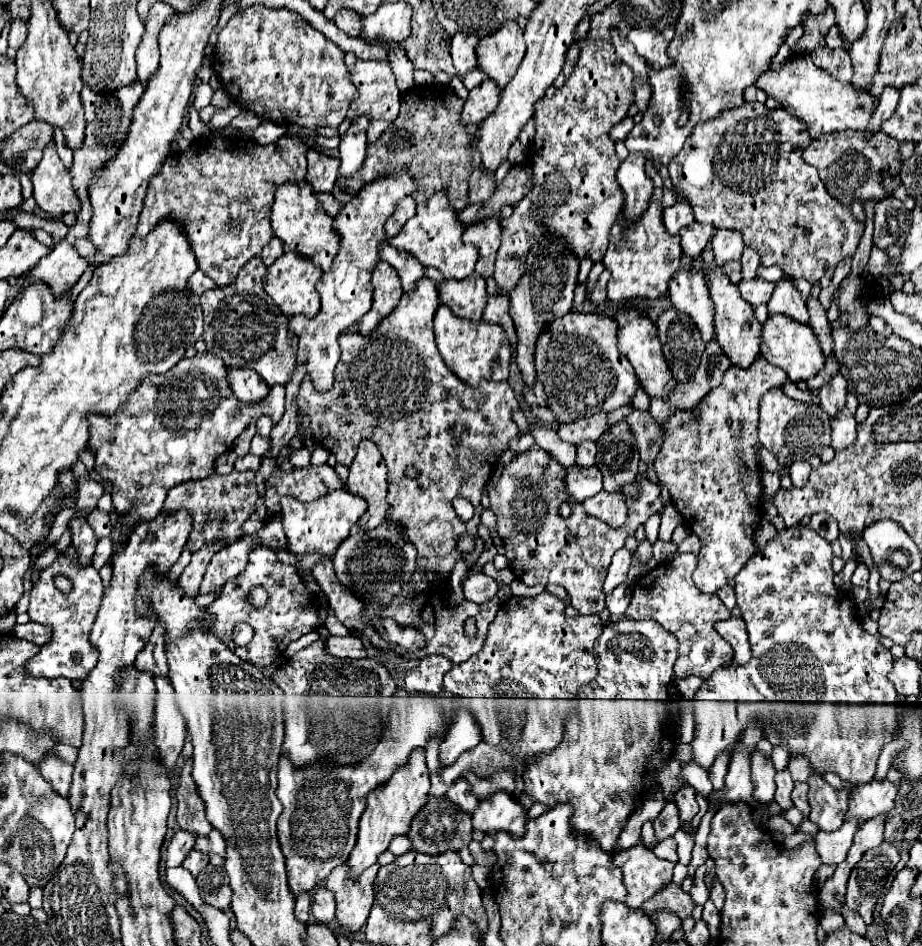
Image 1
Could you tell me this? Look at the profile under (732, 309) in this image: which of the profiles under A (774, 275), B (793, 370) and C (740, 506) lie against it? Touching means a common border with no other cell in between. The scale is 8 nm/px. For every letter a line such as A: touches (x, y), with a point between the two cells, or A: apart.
A: apart
B: touches (760, 339)
C: touches (745, 368)

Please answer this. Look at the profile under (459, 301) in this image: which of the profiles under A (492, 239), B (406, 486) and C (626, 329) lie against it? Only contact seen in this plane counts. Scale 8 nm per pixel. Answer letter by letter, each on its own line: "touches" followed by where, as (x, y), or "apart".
A: touches (480, 275)
B: touches (438, 295)
C: apart

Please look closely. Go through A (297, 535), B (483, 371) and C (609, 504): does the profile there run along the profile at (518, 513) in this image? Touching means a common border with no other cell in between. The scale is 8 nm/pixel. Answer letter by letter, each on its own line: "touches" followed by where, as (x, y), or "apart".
A: apart
B: apart
C: touches (604, 521)

